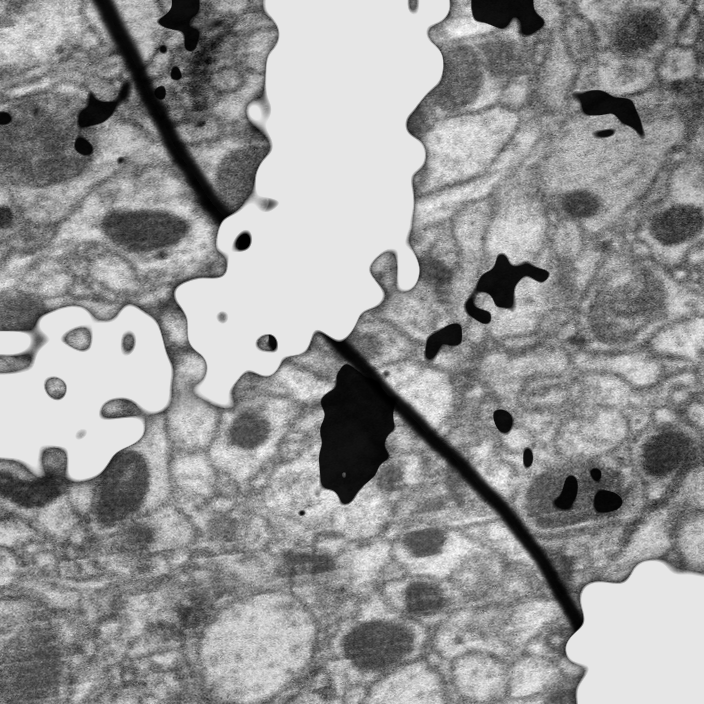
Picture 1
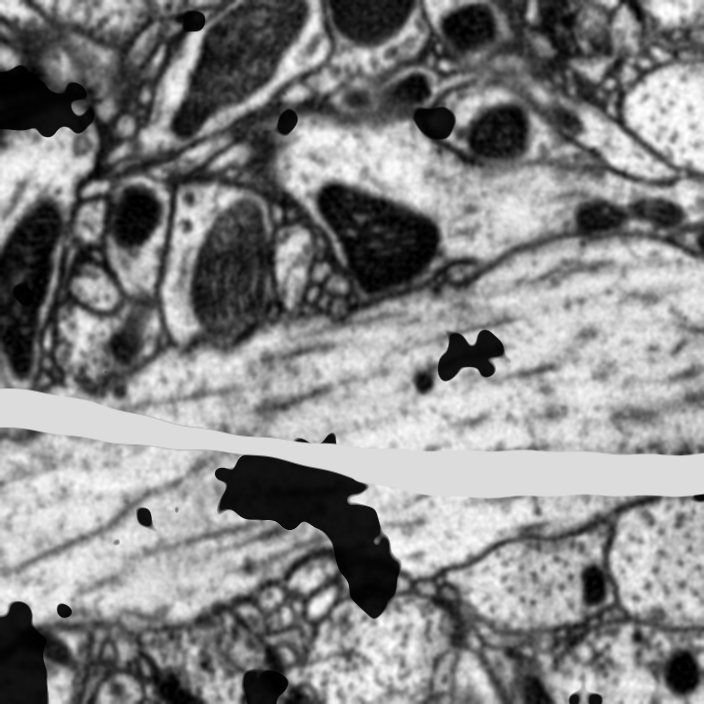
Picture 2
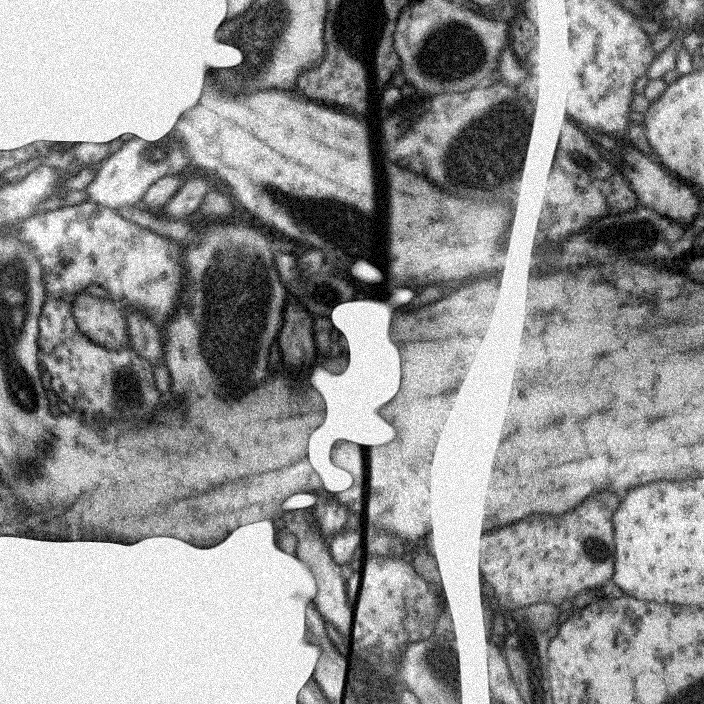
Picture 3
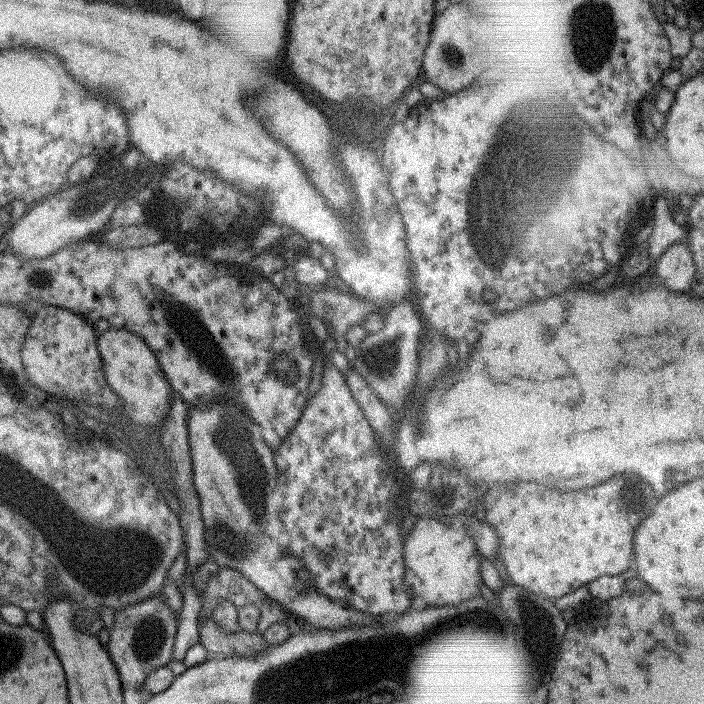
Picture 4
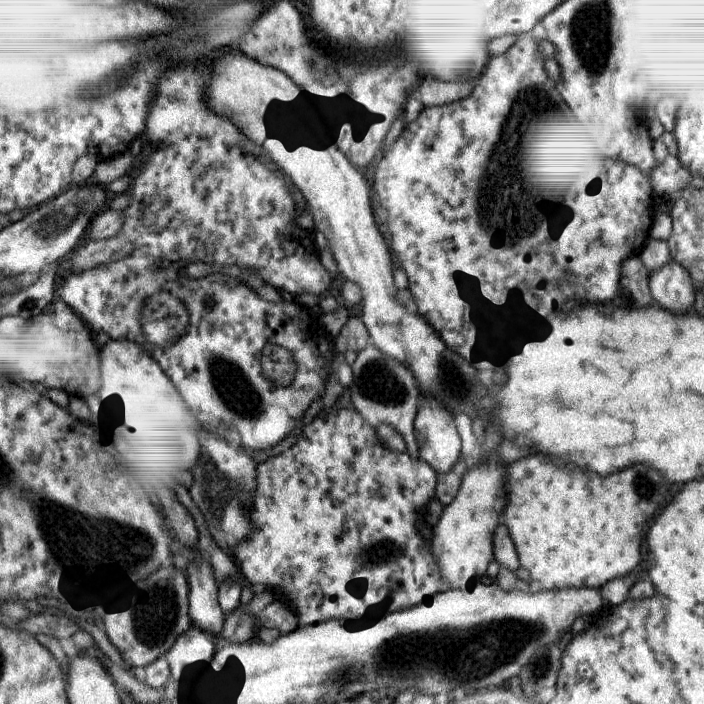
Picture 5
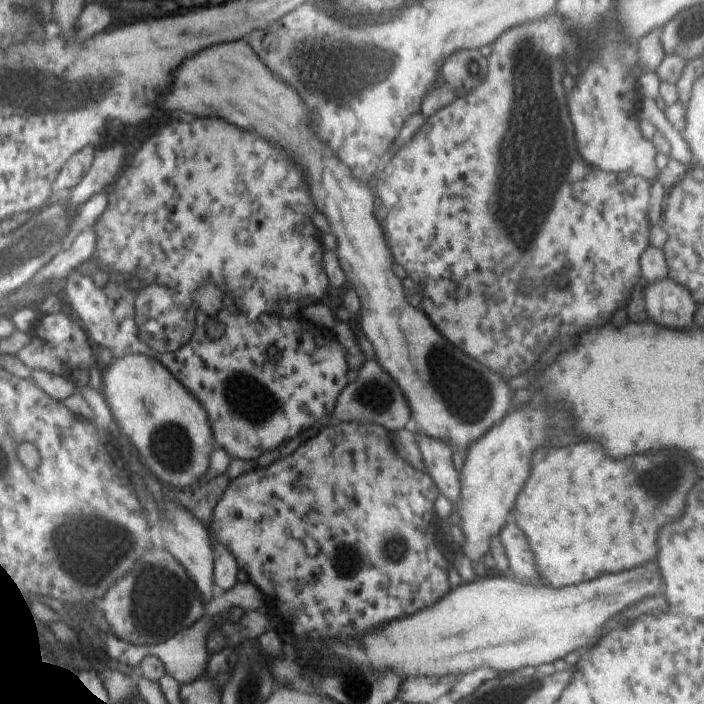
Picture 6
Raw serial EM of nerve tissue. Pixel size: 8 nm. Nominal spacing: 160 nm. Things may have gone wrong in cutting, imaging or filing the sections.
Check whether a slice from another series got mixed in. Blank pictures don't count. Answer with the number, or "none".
1

